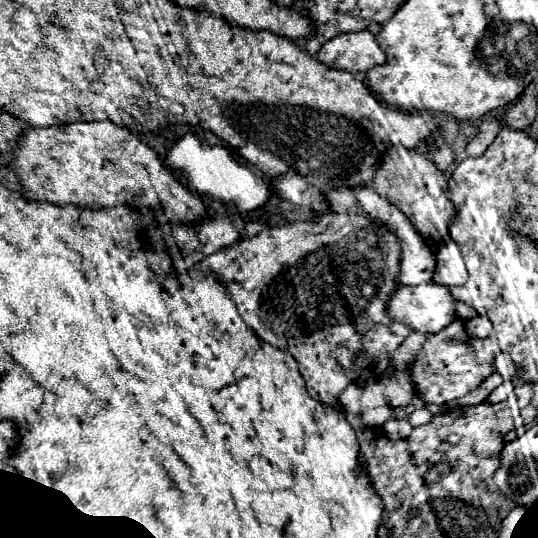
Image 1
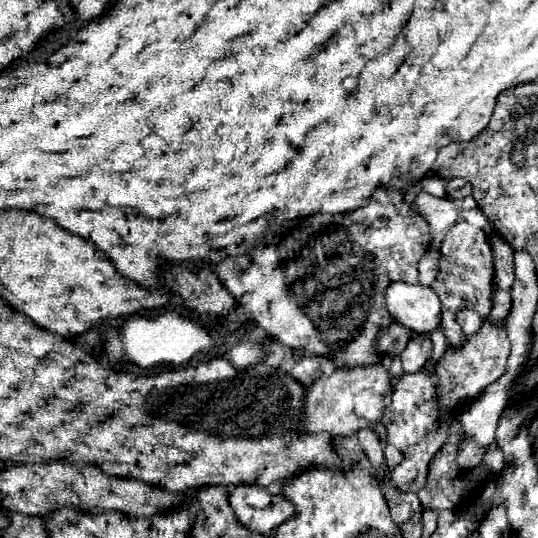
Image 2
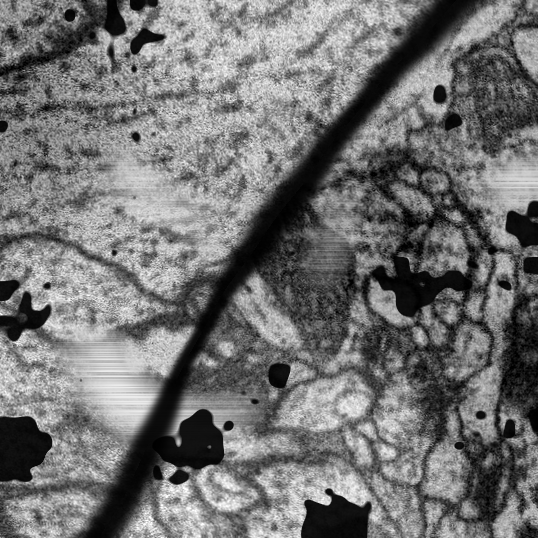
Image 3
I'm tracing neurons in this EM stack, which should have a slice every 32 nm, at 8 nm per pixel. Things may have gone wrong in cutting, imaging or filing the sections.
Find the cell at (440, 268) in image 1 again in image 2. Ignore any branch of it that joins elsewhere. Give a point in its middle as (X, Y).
(419, 347)

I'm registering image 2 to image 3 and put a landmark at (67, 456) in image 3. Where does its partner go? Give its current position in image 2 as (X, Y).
(48, 432)

